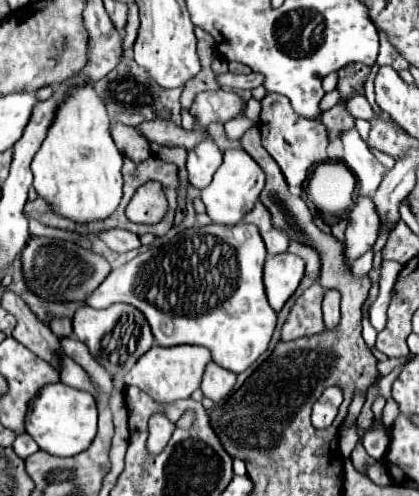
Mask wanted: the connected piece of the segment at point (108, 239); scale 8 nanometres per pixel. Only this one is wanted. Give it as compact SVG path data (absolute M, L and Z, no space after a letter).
M106 229L106 231L98 233L98 237L116 253L124 253L124 251L140 247L138 235L134 235L126 229Z

